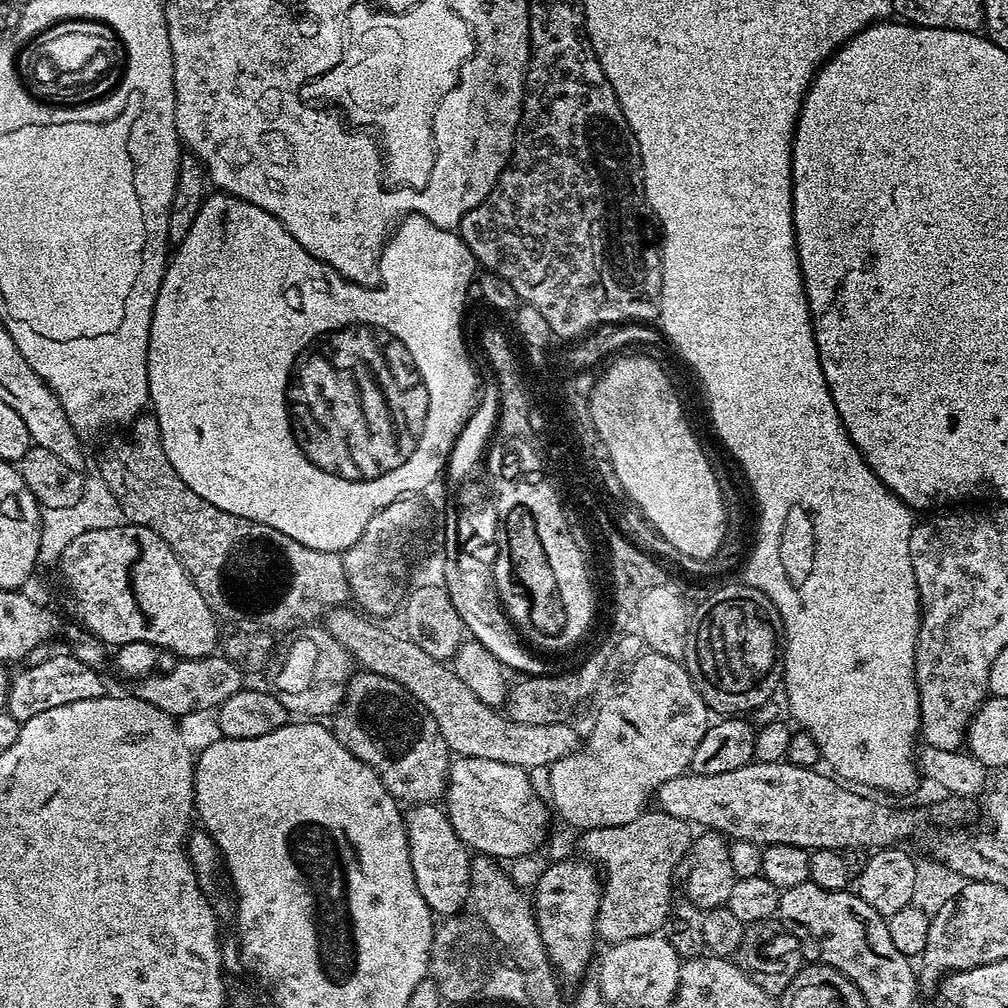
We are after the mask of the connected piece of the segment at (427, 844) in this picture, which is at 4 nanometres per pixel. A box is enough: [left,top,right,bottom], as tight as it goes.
[403,803,470,918]

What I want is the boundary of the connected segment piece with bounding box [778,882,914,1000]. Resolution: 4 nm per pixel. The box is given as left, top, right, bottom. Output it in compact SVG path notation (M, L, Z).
M811 882L790 886L780 893L778 919L791 936L798 938L805 961L825 964L838 970L846 979L854 982L864 1000L880 1000L880 994L896 992L896 984L906 984L906 978L914 971L913 961L894 946L887 919L866 906L866 902L862 902L862 898L855 891L822 890L822 886Z

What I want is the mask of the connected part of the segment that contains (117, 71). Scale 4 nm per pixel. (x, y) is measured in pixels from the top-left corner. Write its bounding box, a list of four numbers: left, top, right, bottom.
[14,20,124,110]

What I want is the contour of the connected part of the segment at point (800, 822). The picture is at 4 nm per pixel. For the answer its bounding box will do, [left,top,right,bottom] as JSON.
[654,762,924,850]

